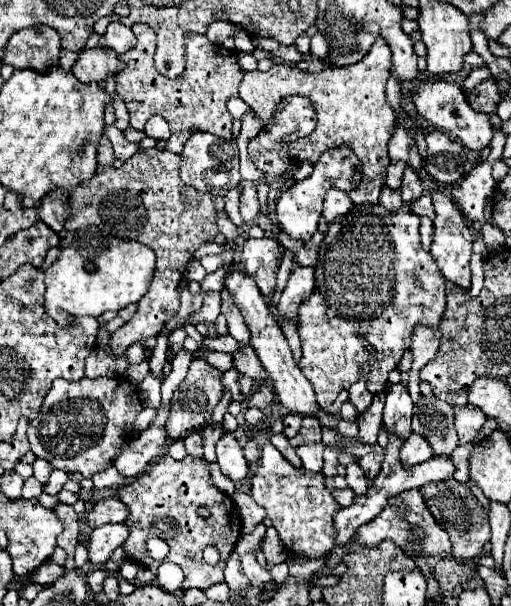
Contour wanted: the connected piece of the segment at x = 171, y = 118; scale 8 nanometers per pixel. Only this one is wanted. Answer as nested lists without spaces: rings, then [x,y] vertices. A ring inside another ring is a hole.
[[[135,25],[133,33],[137,35],[137,45],[129,49],[119,59],[125,63],[121,71],[115,75],[115,89],[125,99],[131,125],[135,129],[145,129],[149,113],[159,113],[169,121],[171,137],[169,149],[173,153],[181,153],[185,141],[193,135],[193,127],[201,131],[219,135],[223,139],[231,139],[233,117],[227,111],[227,99],[231,95],[239,95],[239,83],[243,79],[243,71],[237,63],[233,51],[225,49],[223,45],[211,43],[205,35],[185,35],[185,71],[177,79],[169,79],[161,75],[153,67],[153,49],[155,49],[155,35],[147,25]]]

